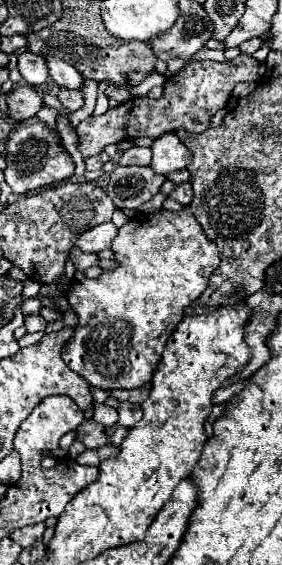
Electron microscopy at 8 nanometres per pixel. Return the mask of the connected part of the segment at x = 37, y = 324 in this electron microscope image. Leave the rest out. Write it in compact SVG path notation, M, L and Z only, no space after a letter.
M39 314L25 316L25 328L27 328L27 332L39 332L39 330L45 330L45 326L47 326L47 322L45 322L43 316L39 316Z

